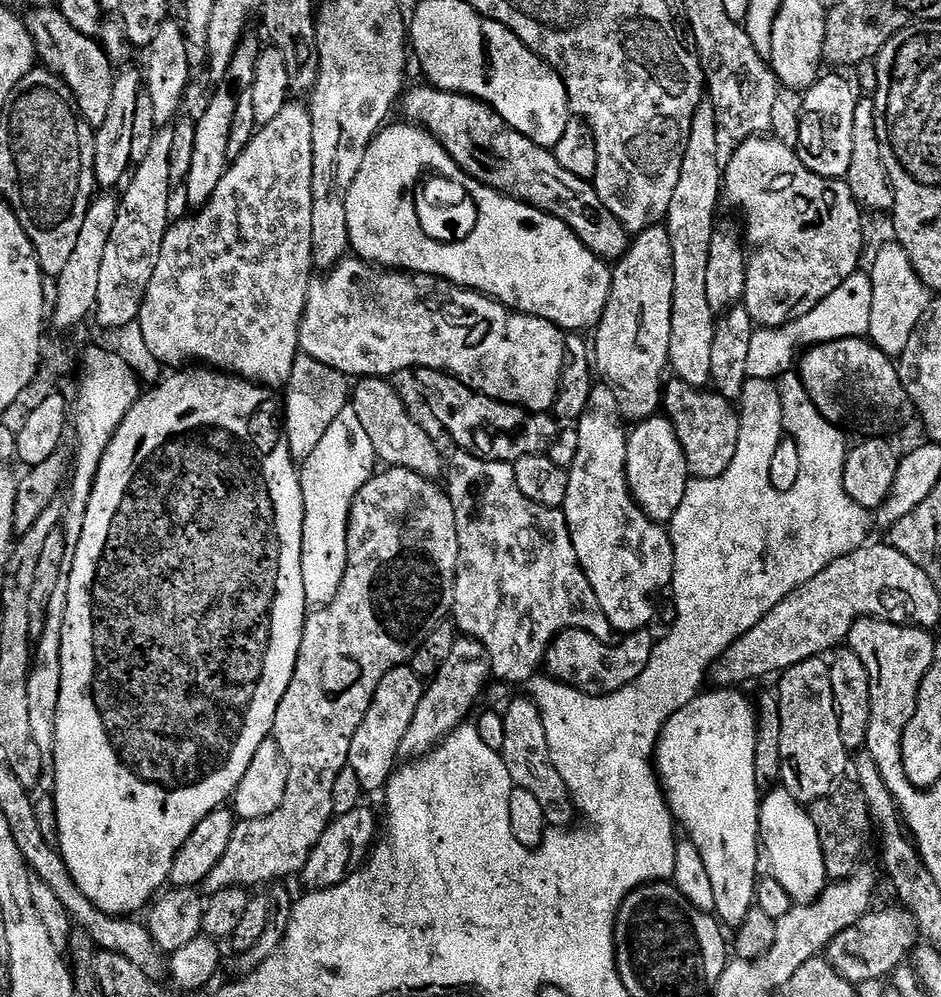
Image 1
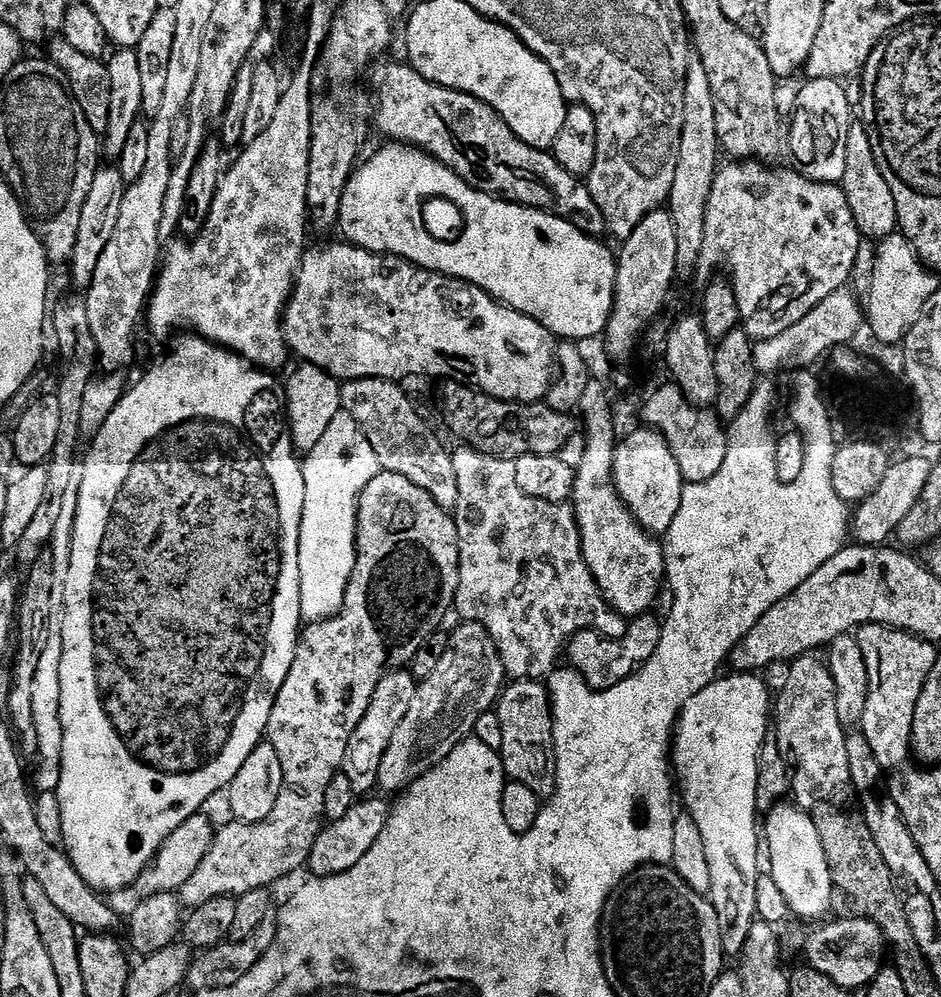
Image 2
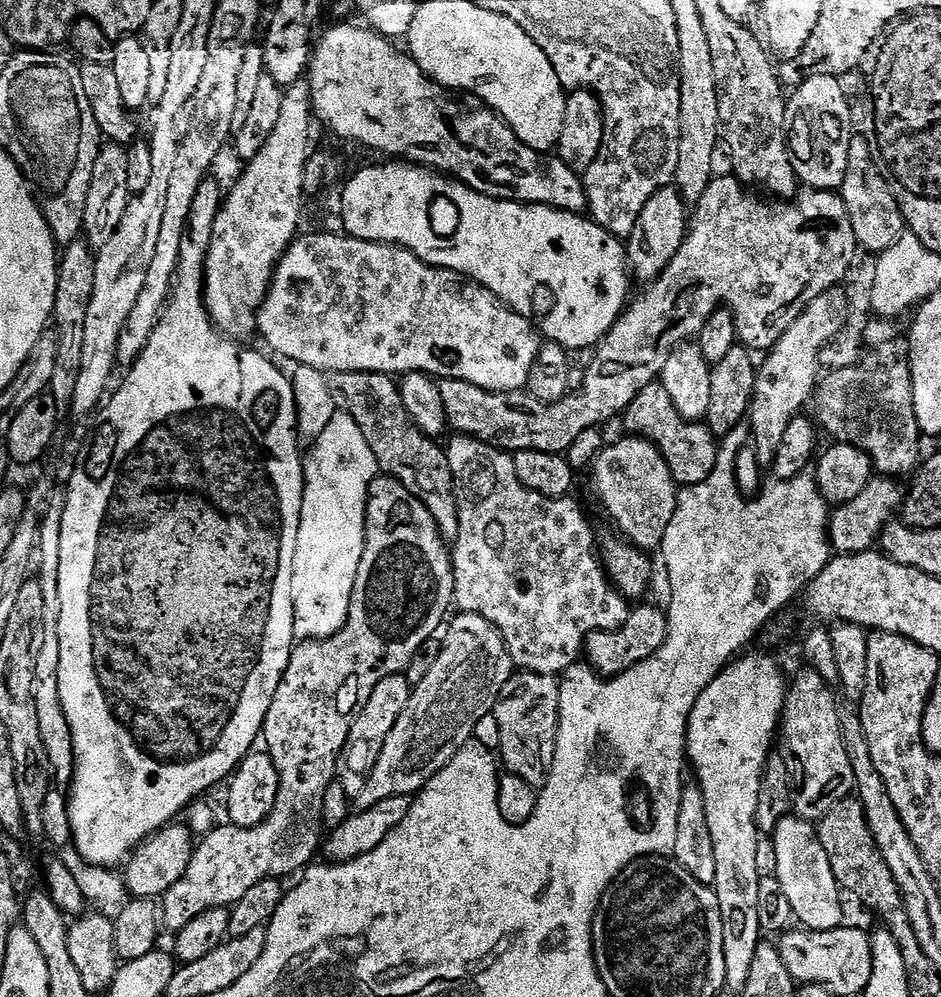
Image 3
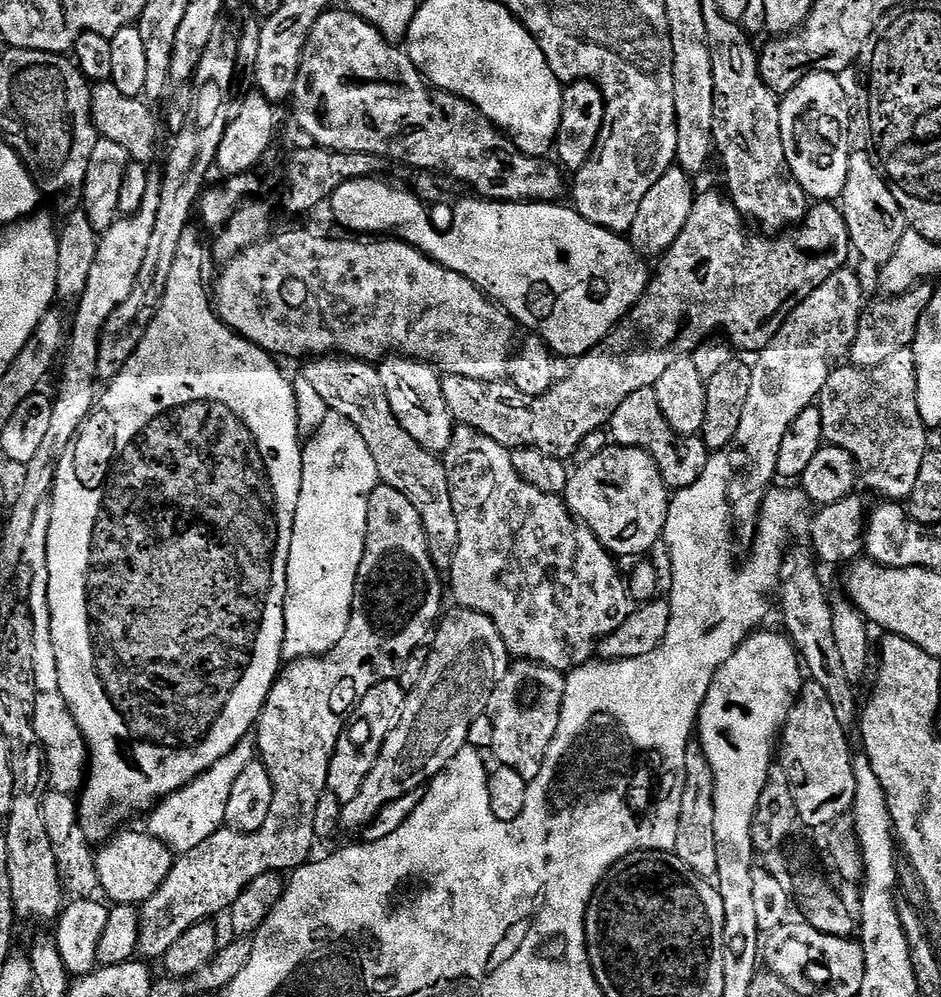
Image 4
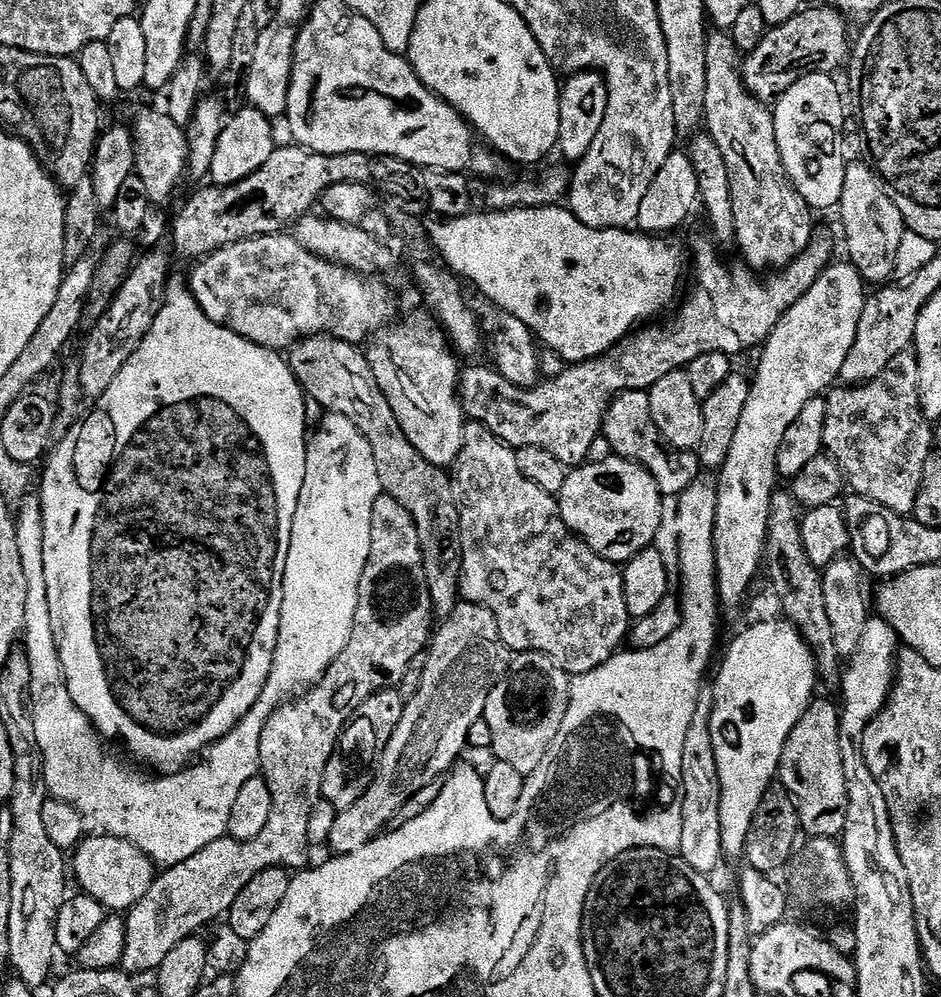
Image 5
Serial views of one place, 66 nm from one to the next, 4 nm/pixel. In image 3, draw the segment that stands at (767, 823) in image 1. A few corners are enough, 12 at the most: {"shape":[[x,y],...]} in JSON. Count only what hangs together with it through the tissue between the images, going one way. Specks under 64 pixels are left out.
{"shape":[[789,814],[774,875],[810,932],[841,927],[842,889],[816,828]]}

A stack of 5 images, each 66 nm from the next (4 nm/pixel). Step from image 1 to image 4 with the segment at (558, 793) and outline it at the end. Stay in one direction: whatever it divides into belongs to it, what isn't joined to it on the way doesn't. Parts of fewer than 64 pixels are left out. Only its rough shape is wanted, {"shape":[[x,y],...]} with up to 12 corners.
{"shape":[[517,659],[486,715],[491,755],[529,782],[562,714],[565,673]]}

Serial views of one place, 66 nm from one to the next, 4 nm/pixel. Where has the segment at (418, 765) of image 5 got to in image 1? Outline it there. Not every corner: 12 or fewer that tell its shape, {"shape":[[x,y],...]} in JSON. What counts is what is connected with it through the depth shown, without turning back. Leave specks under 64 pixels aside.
{"shape":[[475,638],[425,687],[399,755],[416,758],[467,717],[490,665]]}

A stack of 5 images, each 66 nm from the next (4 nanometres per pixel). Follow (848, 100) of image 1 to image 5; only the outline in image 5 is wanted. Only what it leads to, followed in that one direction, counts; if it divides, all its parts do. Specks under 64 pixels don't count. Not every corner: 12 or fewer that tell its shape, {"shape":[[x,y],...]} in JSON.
{"shape":[[827,72],[775,101],[778,150],[813,210],[844,181],[844,104]]}

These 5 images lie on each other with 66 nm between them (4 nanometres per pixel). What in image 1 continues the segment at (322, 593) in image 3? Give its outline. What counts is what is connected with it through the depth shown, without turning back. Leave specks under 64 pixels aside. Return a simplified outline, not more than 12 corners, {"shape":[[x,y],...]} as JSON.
{"shape":[[341,412],[299,469],[302,586],[338,592],[352,501],[378,468],[358,414]]}

